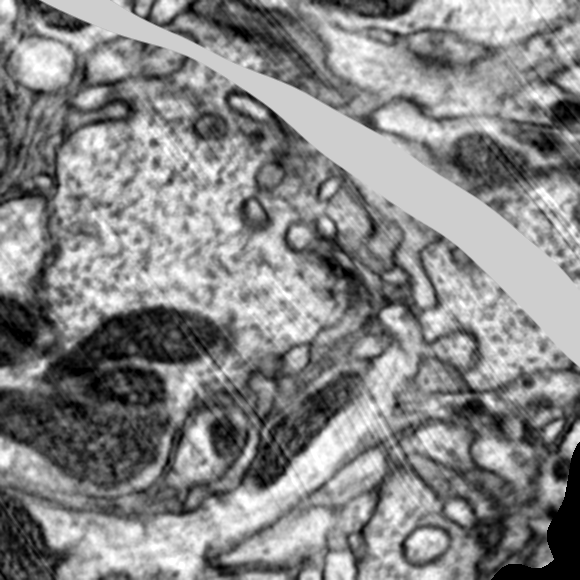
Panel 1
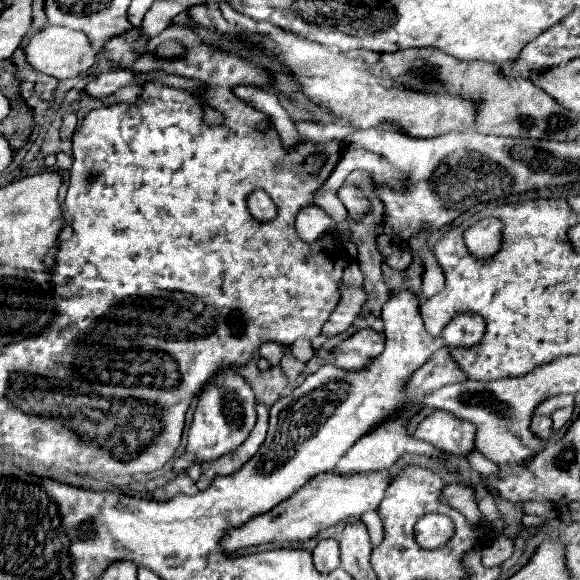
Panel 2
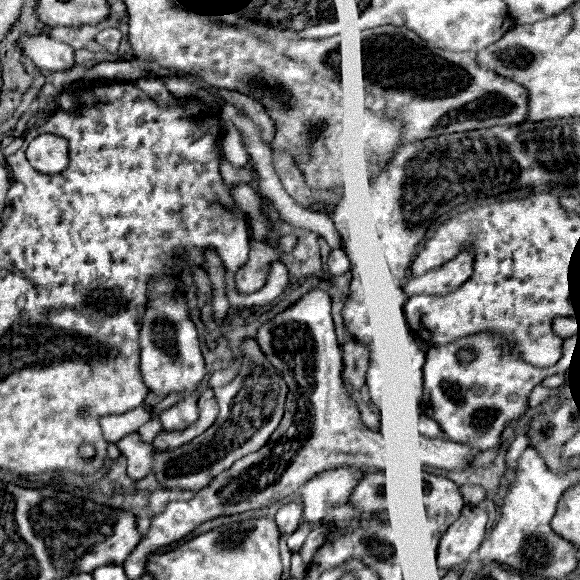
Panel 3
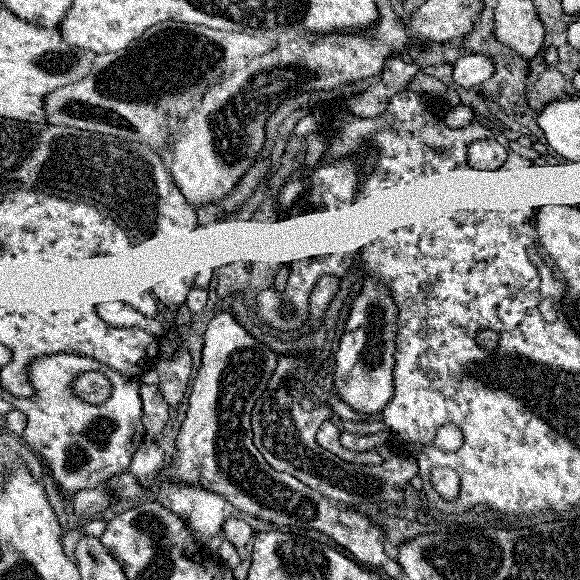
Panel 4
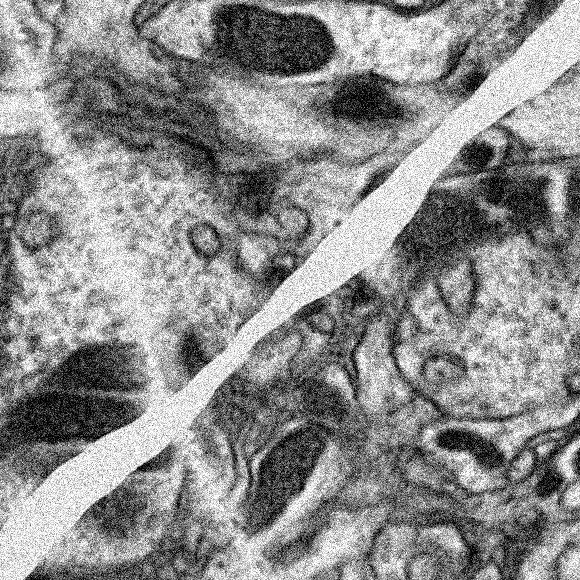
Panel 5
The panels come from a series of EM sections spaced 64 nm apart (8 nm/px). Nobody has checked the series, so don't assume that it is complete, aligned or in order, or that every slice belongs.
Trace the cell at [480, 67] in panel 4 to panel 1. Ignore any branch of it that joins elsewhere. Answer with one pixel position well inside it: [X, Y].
[43, 64]

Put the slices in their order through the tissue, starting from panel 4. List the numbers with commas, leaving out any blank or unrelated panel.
4, 3, 5, 2, 1

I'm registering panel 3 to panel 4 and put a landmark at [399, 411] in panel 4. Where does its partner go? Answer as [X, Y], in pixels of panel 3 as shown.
[133, 388]

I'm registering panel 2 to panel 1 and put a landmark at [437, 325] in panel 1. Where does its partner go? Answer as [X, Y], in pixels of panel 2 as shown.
[445, 314]

